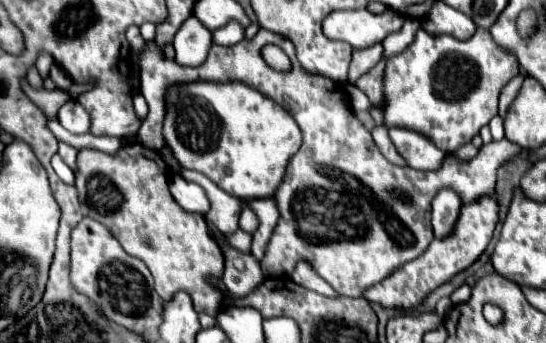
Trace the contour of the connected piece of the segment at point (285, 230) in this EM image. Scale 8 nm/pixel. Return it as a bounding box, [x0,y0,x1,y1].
[136,29,522,297]

